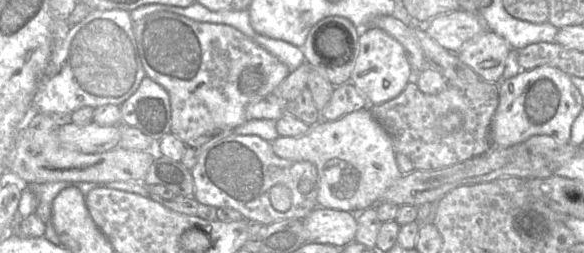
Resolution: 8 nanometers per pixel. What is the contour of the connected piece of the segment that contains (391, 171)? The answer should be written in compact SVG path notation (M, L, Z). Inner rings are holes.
M368 107L353 111L334 121L320 120L307 133L298 137L278 136L271 142L271 146L280 158L308 161L316 166L319 186L318 207L358 214L367 208L374 207L388 187L403 176L397 166L395 150L389 135Z

